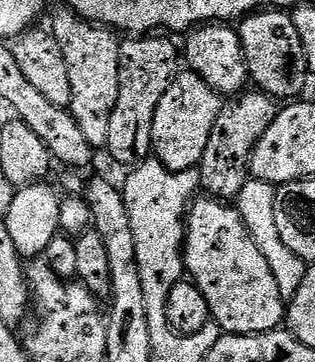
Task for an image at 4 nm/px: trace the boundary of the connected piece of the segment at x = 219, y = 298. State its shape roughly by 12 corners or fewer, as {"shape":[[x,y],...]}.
{"shape":[[196,200],[185,269],[227,335],[289,305],[234,204]]}

